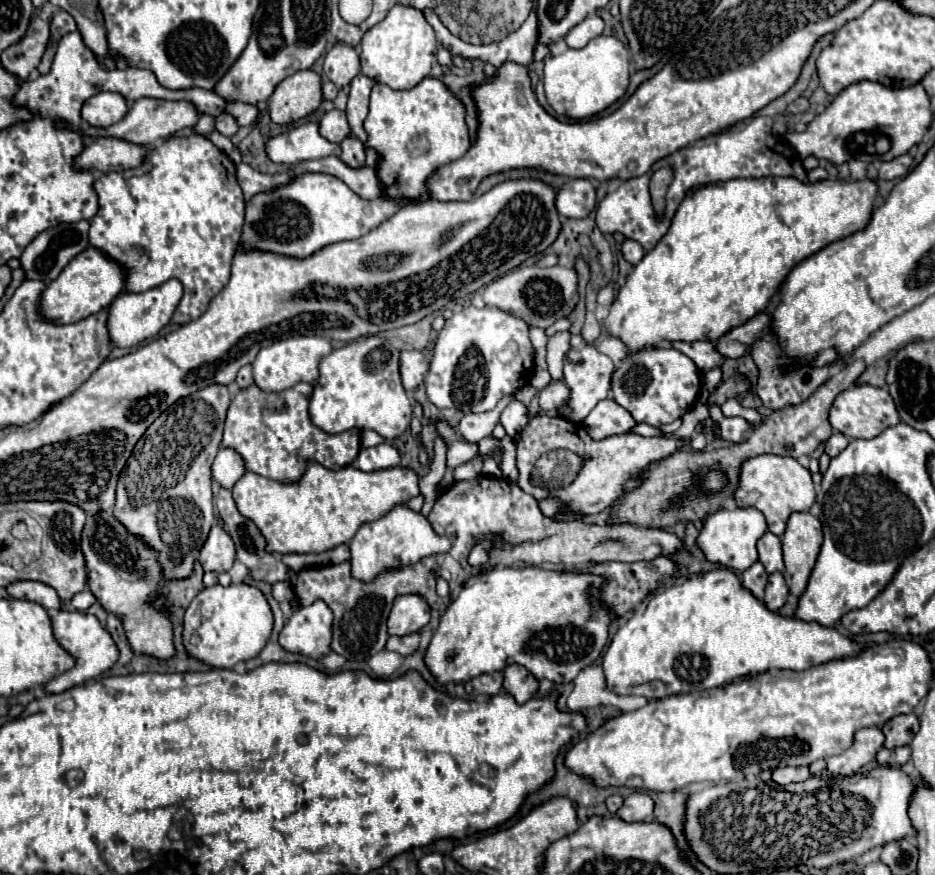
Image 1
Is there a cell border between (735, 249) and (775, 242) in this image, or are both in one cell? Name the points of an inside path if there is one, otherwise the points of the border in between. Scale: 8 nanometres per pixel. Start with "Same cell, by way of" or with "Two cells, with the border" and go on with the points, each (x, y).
Same cell, by way of (756, 244), (774, 250)

